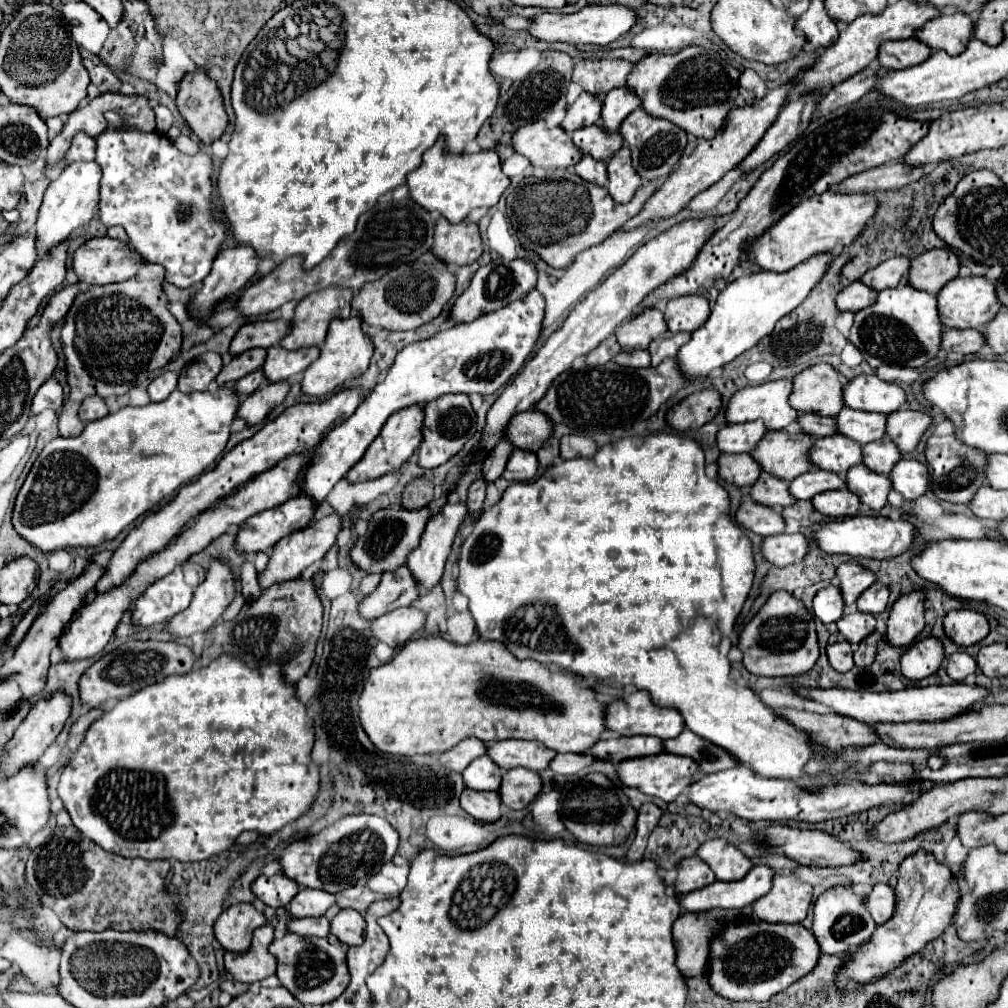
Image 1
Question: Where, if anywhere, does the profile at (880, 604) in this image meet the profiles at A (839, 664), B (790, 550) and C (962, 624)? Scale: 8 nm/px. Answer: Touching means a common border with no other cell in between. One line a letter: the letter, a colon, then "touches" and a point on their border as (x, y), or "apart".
A: apart
B: apart
C: apart

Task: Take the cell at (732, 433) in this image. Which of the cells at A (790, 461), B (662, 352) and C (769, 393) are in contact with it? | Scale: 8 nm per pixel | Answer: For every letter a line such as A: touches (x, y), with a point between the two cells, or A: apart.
A: touches (759, 442)
B: apart
C: touches (751, 421)

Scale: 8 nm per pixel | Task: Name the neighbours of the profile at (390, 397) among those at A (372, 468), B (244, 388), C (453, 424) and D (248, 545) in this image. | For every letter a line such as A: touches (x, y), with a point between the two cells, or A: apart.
A: touches (380, 431)
B: apart
C: touches (447, 393)
D: touches (311, 497)

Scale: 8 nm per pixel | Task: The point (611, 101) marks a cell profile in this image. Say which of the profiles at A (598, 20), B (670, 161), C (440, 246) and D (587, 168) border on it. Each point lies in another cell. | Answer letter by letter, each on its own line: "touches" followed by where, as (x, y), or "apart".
A: apart
B: touches (626, 116)
C: apart
D: apart

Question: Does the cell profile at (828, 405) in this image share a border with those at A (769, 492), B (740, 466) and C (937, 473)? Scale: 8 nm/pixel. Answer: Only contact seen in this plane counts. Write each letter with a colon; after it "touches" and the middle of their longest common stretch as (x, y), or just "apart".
A: apart
B: apart
C: apart

